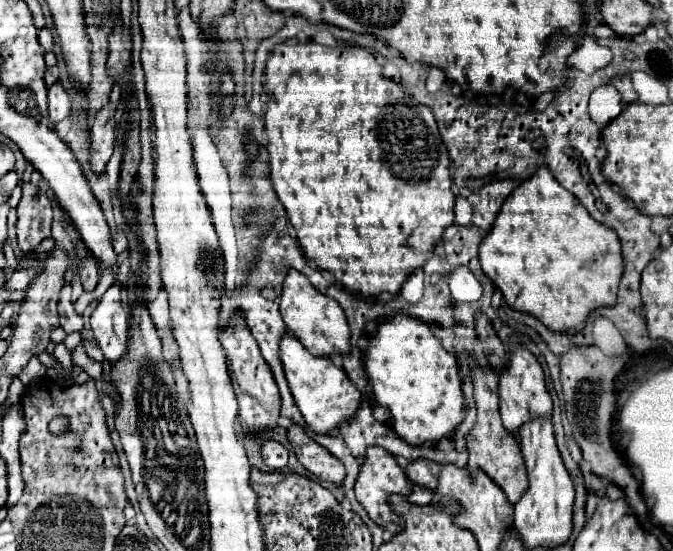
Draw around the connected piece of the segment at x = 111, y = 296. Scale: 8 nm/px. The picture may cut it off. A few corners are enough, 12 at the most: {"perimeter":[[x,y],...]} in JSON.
{"perimeter":[[115,281],[91,315],[105,359],[127,353],[129,297]]}

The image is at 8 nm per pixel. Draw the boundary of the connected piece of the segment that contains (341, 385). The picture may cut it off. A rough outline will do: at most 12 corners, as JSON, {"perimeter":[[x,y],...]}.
{"perimeter":[[285,335],[281,361],[305,423],[339,431],[359,389],[327,357]]}

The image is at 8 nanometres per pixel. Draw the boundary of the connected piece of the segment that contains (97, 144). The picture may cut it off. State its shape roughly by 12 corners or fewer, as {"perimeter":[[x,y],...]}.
{"perimeter":[[115,103],[93,119],[89,163],[105,173],[115,147]]}

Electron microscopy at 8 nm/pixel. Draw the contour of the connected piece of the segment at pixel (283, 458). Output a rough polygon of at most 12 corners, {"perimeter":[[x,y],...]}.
{"perimeter":[[275,441],[261,447],[269,467],[281,469],[287,465],[287,449]]}

